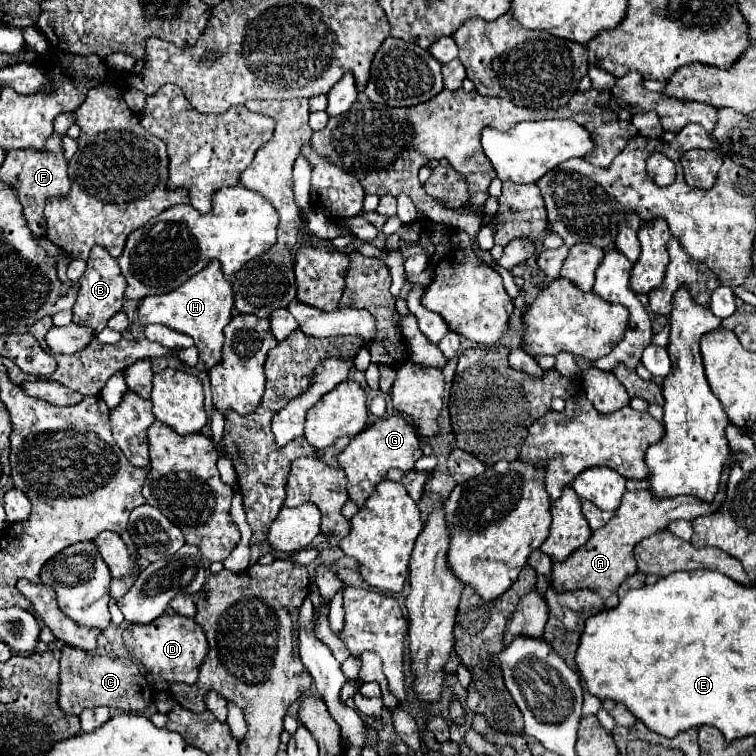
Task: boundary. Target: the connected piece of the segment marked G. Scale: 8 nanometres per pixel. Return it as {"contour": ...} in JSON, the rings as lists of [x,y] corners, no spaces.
{"contour":[[[393,414],[389,418],[379,418],[367,430],[363,430],[355,438],[351,438],[349,446],[337,456],[339,466],[345,470],[345,476],[347,476],[349,498],[357,506],[363,506],[365,500],[375,492],[377,484],[381,480],[385,480],[385,474],[391,468],[399,468],[403,472],[409,472],[415,468],[415,462],[419,460],[421,454],[423,454],[421,440],[405,416]]]}

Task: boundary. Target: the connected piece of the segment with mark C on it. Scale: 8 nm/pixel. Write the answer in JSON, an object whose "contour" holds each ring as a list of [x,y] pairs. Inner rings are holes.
{"contour":[[[61,648],[61,682],[57,706],[65,714],[81,714],[85,708],[107,706],[119,712],[143,712],[153,702],[153,688],[143,678],[139,666],[129,658],[91,656],[81,648]]]}

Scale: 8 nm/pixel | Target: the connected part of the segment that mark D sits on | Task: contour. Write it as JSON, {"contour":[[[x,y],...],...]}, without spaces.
{"contour":[[[171,612],[155,618],[155,622],[143,624],[143,626],[139,626],[139,624],[127,626],[123,632],[123,642],[129,650],[129,654],[145,666],[149,682],[151,684],[159,682],[159,686],[155,686],[157,690],[165,690],[175,682],[193,684],[197,680],[197,672],[199,672],[197,668],[201,666],[201,662],[209,650],[203,630],[191,618],[185,618],[181,614],[171,614]]]}

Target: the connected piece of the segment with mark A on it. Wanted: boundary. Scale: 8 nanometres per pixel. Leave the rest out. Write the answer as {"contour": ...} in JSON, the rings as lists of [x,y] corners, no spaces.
{"contour":[[[729,458],[729,464],[727,464],[727,468],[723,470],[723,476],[721,476],[721,490],[719,490],[719,504],[717,502],[713,502],[713,504],[707,504],[707,502],[701,502],[701,500],[697,500],[697,498],[693,498],[693,496],[675,496],[675,498],[653,498],[653,494],[647,490],[647,488],[641,488],[641,490],[637,490],[637,492],[625,492],[623,494],[623,500],[621,500],[621,506],[615,510],[615,516],[611,518],[611,522],[607,522],[603,528],[599,528],[599,530],[595,530],[593,534],[591,534],[591,538],[581,546],[581,548],[577,548],[567,560],[563,560],[563,562],[553,562],[553,570],[551,570],[551,586],[553,586],[553,590],[577,590],[577,588],[591,588],[591,590],[595,590],[595,592],[599,592],[599,596],[601,598],[609,598],[611,594],[615,594],[617,592],[617,588],[621,586],[621,582],[625,582],[629,576],[633,576],[635,572],[637,572],[637,566],[635,566],[635,560],[633,560],[633,548],[635,548],[635,544],[639,542],[639,540],[643,540],[643,538],[647,538],[647,536],[651,536],[651,534],[655,534],[657,530],[663,530],[671,520],[679,520],[679,518],[685,518],[685,520],[693,520],[693,518],[697,518],[697,516],[707,516],[707,514],[711,514],[711,512],[715,512],[719,506],[721,506],[721,502],[723,502],[723,498],[725,498],[725,484],[727,484],[727,476],[729,476],[729,468],[733,466],[733,462],[735,462],[735,458]]]}

